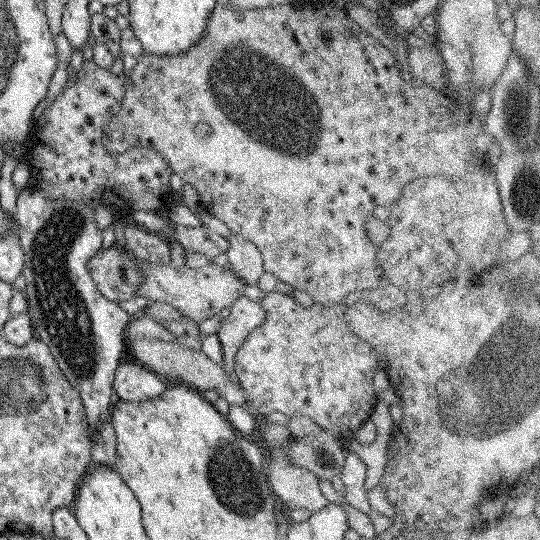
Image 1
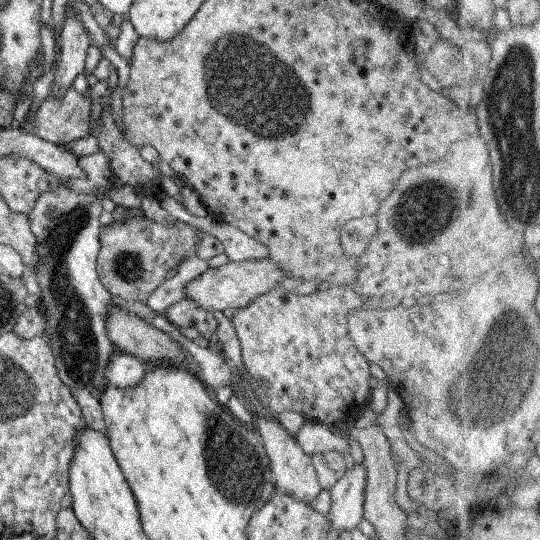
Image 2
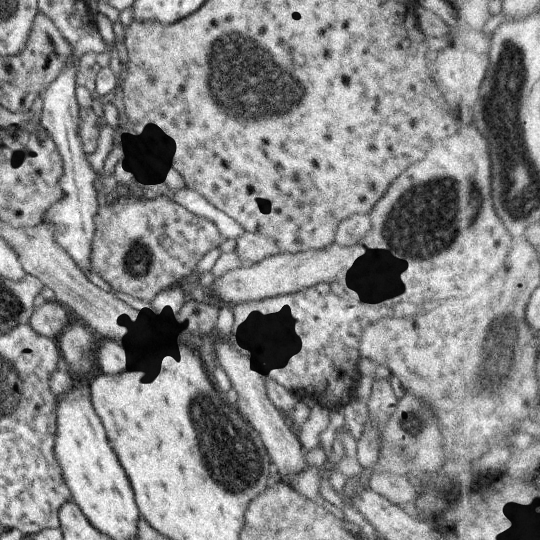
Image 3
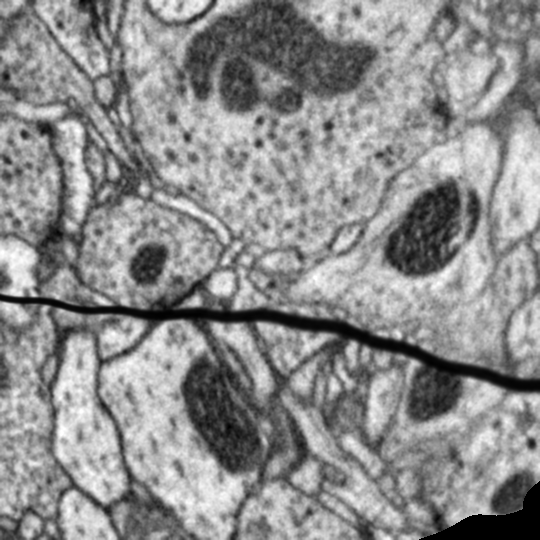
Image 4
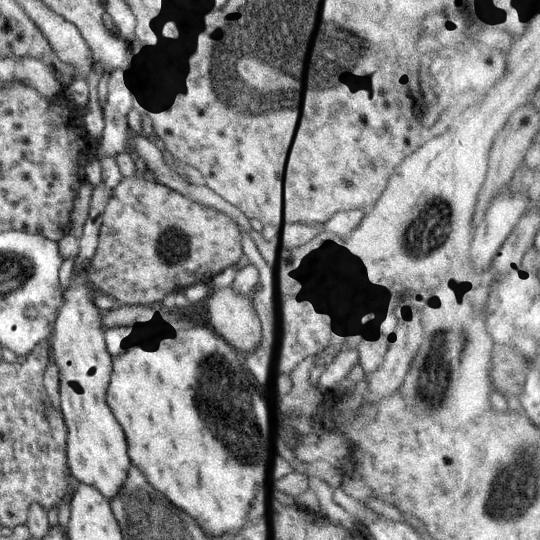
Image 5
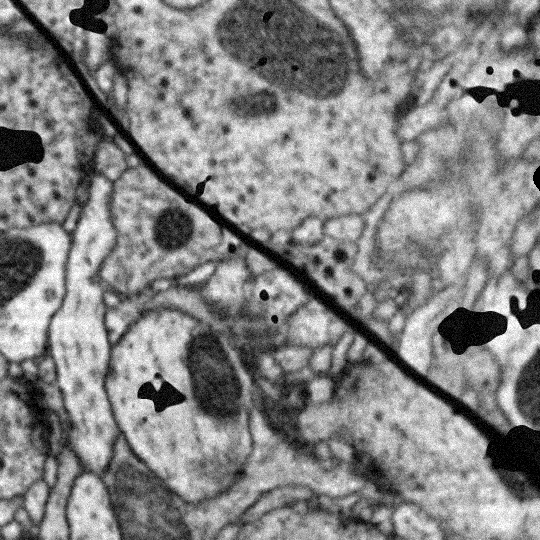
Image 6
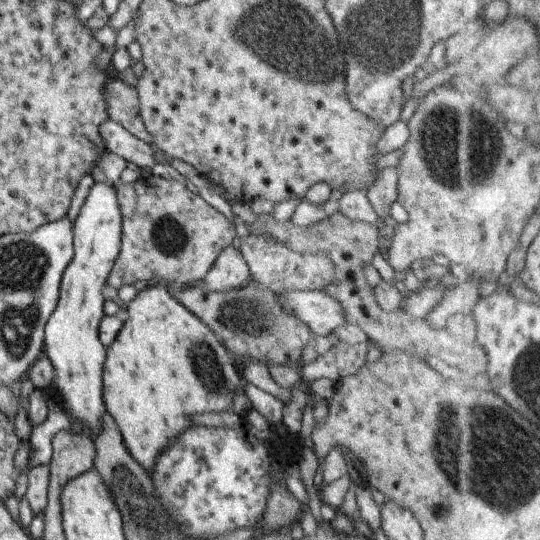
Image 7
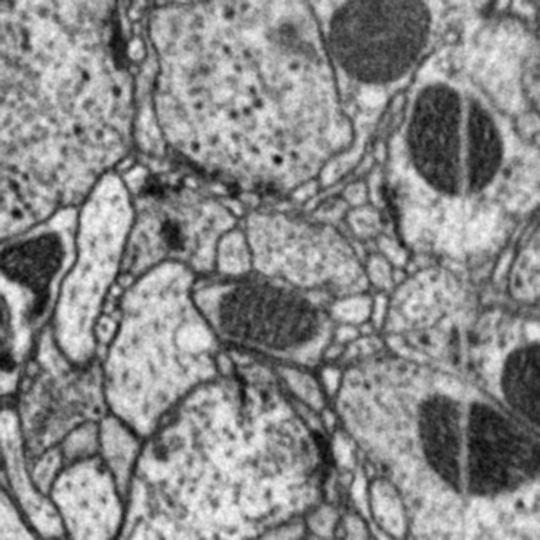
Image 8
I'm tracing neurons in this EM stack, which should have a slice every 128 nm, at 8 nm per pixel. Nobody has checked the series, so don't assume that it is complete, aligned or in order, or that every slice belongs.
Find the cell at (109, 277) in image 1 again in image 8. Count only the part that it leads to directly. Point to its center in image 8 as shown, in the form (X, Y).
(172, 224)

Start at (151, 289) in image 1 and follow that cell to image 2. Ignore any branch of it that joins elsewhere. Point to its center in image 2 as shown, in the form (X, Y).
(232, 287)

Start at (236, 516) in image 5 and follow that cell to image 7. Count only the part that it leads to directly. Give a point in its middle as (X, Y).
(164, 365)

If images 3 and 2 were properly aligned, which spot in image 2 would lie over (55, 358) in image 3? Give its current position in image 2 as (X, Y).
(55, 358)

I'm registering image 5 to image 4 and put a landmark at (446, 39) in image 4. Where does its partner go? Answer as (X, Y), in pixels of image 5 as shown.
(435, 32)

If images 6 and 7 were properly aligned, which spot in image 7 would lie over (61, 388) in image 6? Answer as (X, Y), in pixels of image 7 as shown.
(56, 393)

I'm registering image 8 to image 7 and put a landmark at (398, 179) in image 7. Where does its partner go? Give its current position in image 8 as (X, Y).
(398, 179)

